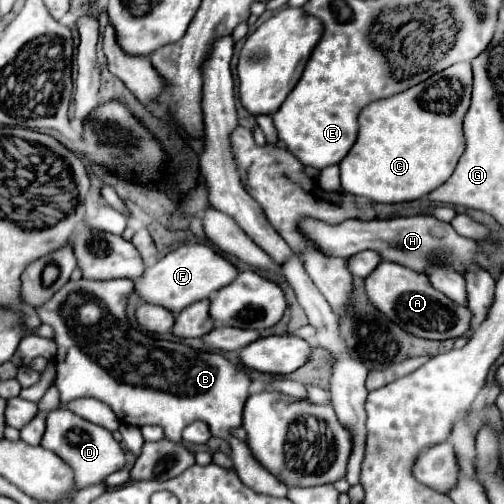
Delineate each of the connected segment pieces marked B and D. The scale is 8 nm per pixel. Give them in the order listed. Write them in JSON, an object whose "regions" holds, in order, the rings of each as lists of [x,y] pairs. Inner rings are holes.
{"regions":[[[[118,279],[118,281],[68,281],[46,305],[38,307],[38,315],[42,323],[52,325],[58,345],[58,353],[54,357],[56,363],[56,381],[54,385],[60,389],[60,401],[72,401],[80,397],[94,397],[116,413],[120,423],[144,427],[144,425],[160,425],[166,433],[166,439],[180,441],[182,429],[192,421],[206,421],[214,437],[220,437],[230,443],[234,469],[244,485],[250,485],[256,493],[266,493],[272,497],[286,497],[288,487],[272,475],[258,459],[252,455],[246,441],[232,437],[232,429],[242,425],[242,409],[248,399],[250,377],[238,369],[230,359],[214,351],[198,351],[184,343],[176,341],[158,341],[154,335],[148,337],[144,331],[132,327],[126,317],[128,295],[134,291],[134,281]]],[[[54,409],[48,413],[46,433],[44,433],[40,445],[54,451],[66,465],[72,467],[74,485],[90,487],[94,483],[104,481],[110,473],[126,467],[126,455],[108,429],[94,425],[66,409]]]]}

